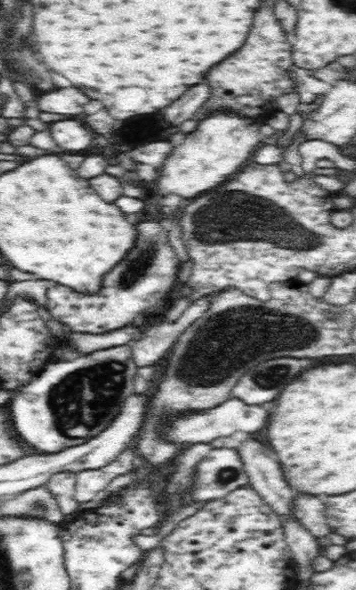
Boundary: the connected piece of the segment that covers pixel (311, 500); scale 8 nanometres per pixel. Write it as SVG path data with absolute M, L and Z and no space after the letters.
M297 494L292 508L296 519L304 525L316 538L331 532L325 515L325 504L320 497Z

